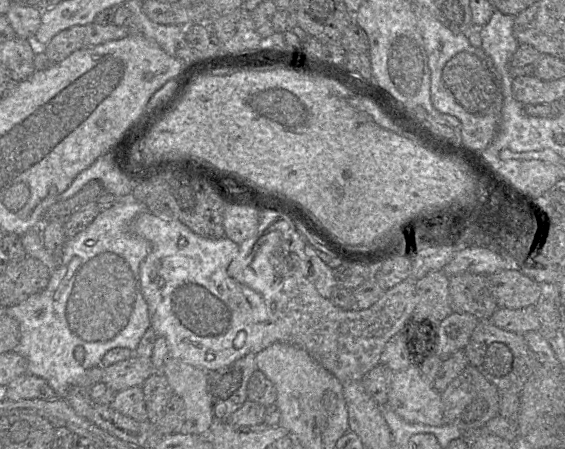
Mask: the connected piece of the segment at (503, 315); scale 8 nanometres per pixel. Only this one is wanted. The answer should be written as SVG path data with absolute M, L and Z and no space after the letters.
M527 306L521 309L499 307L489 320L500 329L519 334L539 331L540 329L535 306Z

